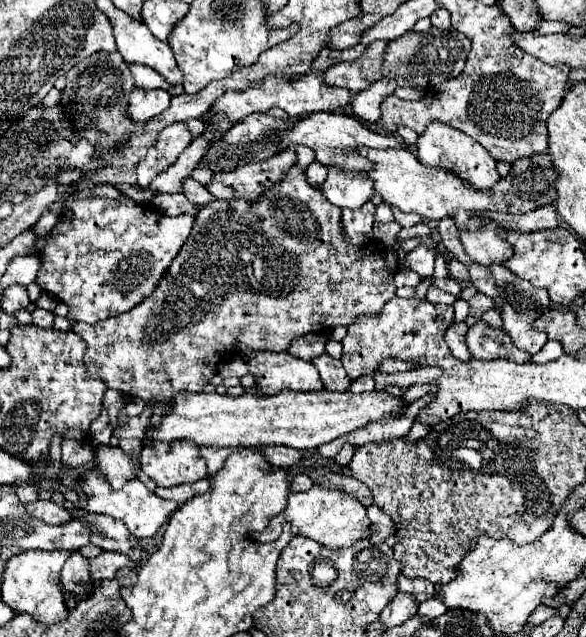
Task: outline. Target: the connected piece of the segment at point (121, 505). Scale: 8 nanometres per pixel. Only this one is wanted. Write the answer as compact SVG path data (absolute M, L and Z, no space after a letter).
M88 473L86 475L86 483L84 483L84 489L86 489L86 495L88 495L88 503L84 509L76 511L74 517L84 517L86 513L102 513L102 515L110 515L114 519L120 519L134 537L138 539L146 539L146 537L152 537L168 519L170 515L178 509L178 503L174 501L166 501L166 499L160 499L156 493L148 491L144 487L144 483L140 483L138 479L134 481L128 481L120 491L112 491L110 485L106 483L106 479L100 475L100 473Z

